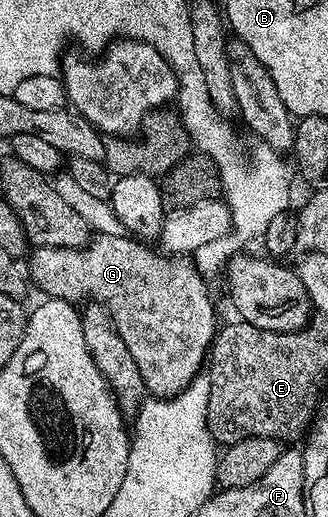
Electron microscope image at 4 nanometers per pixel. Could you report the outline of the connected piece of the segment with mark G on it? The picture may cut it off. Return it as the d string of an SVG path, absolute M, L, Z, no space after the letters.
M125 233L94 234L83 247L38 247L28 256L27 275L32 286L42 291L42 296L65 299L74 305L80 304L80 299L101 304L113 319L114 327L131 357L135 357L146 392L153 397L170 397L180 393L197 375L202 374L215 338L213 303L201 280L202 272L192 263L192 258L170 257L147 247L150 246Z

